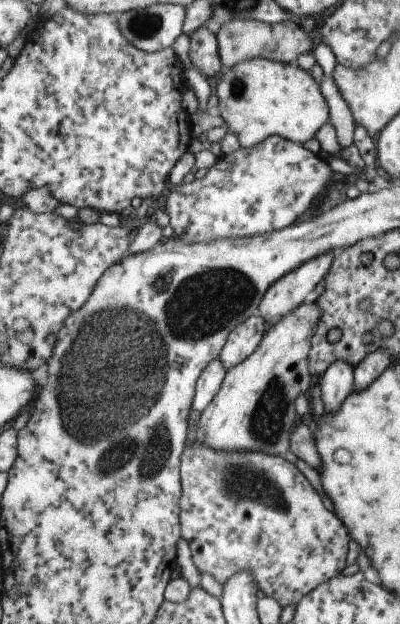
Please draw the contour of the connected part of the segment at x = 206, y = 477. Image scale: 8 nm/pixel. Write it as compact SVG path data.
M196 441L181 451L179 479L180 537L185 539L199 575L207 573L223 585L237 571L249 571L257 589L283 608L289 604L297 605L301 597L320 583L338 576L345 567L348 543L345 527L325 509L301 471L283 457L259 451L225 453Z

